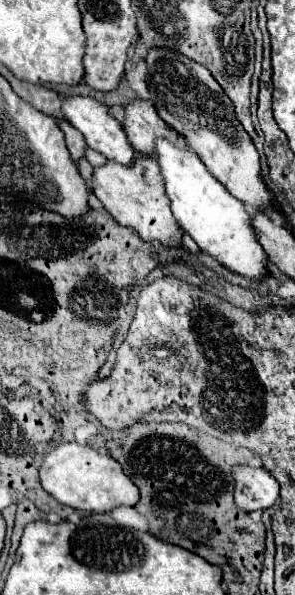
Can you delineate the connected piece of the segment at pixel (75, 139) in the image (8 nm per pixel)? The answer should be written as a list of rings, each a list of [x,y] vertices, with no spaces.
[[[57,120],[57,126],[63,130],[65,134],[65,142],[67,142],[67,148],[71,152],[71,158],[73,160],[79,160],[83,156],[83,150],[87,148],[85,144],[85,138],[79,130],[75,130],[67,120]]]

